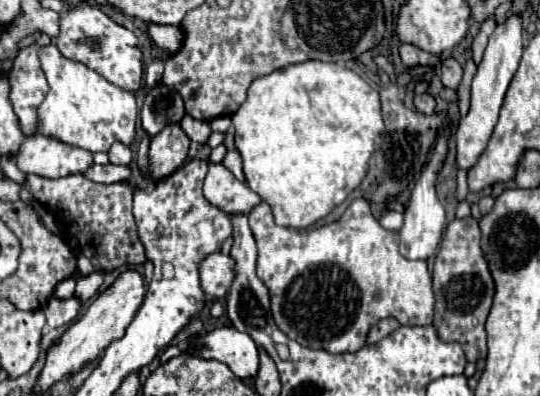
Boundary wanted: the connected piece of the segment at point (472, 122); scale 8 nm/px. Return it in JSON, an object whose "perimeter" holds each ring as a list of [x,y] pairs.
{"perimeter":[[[518,16],[508,18],[502,26],[496,26],[494,34],[488,40],[484,58],[478,64],[478,72],[476,72],[476,76],[472,80],[470,112],[466,114],[466,118],[460,120],[460,126],[456,130],[456,168],[468,170],[470,166],[474,166],[474,162],[486,150],[490,134],[492,134],[492,130],[494,130],[494,126],[498,122],[498,112],[502,108],[504,94],[508,90],[508,84],[510,84],[512,76],[518,70],[522,48],[524,48],[524,42],[522,42],[522,22],[520,22]]]}

